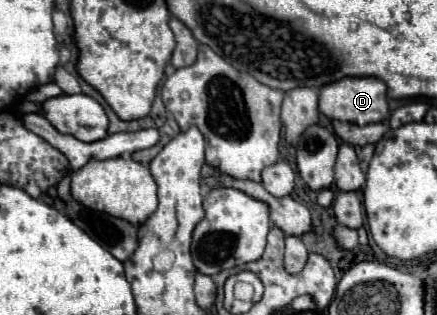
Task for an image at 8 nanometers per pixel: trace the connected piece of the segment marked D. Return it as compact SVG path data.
M363 76L363 78L343 78L331 84L321 86L319 90L319 112L325 114L329 120L351 122L357 126L367 126L373 122L383 122L389 116L387 106L387 88L379 78Z

